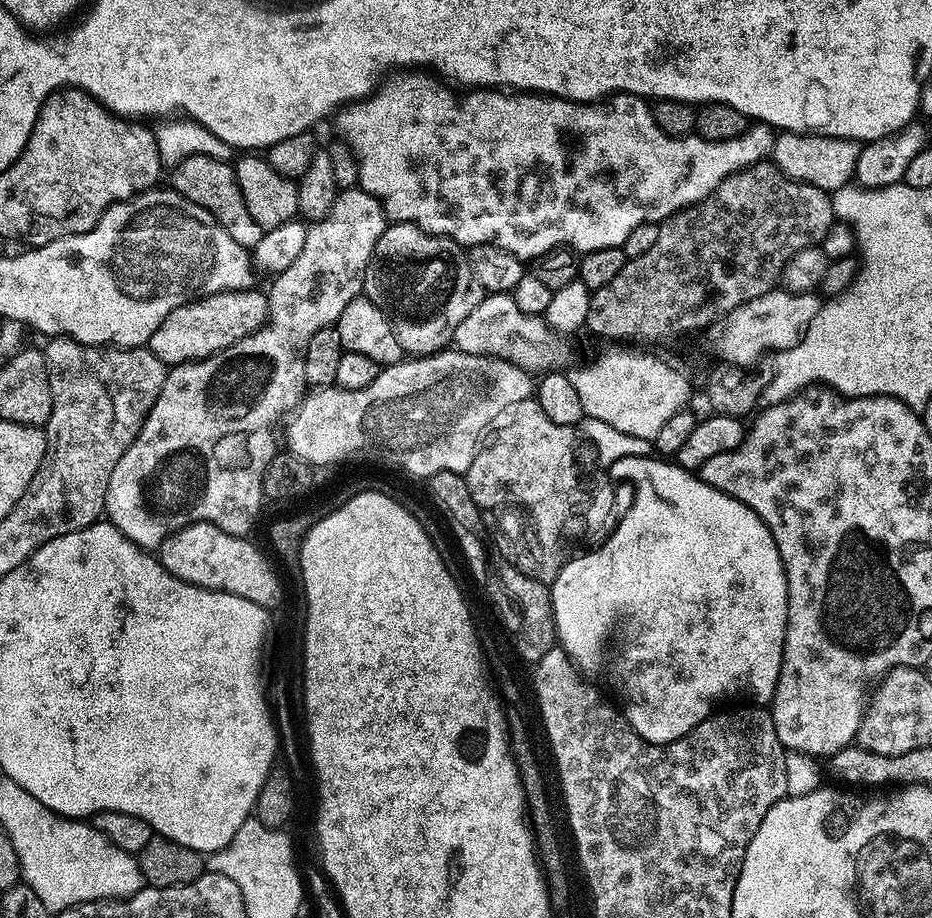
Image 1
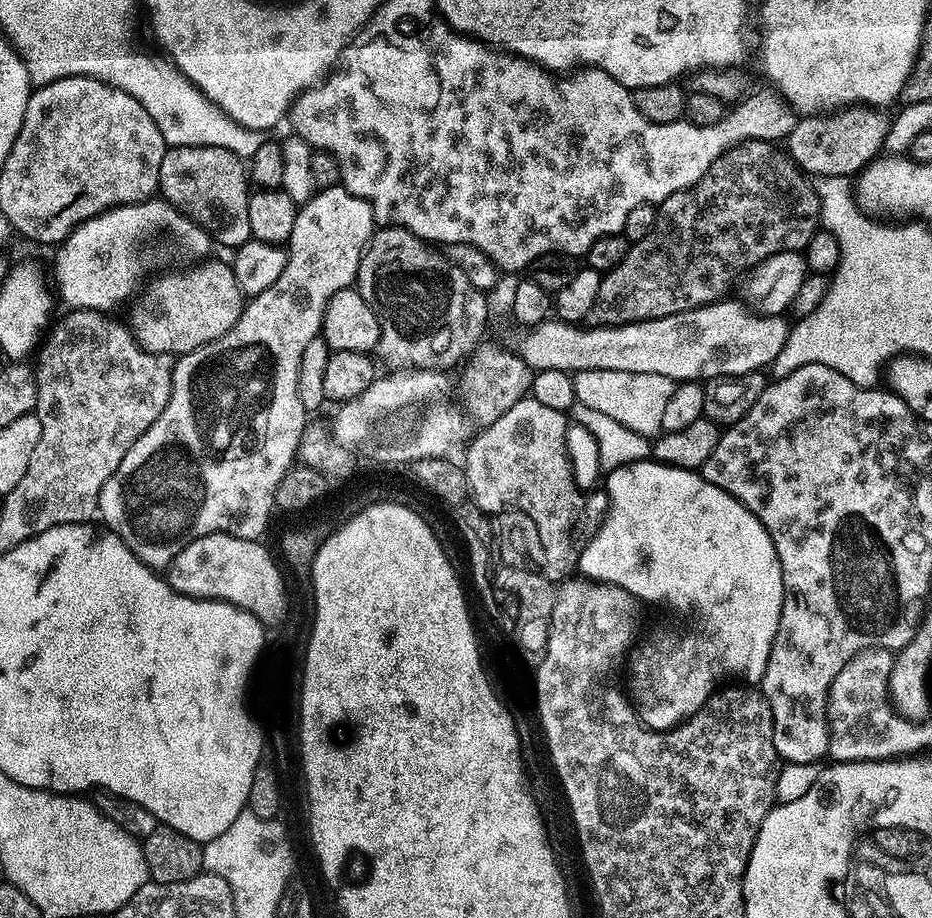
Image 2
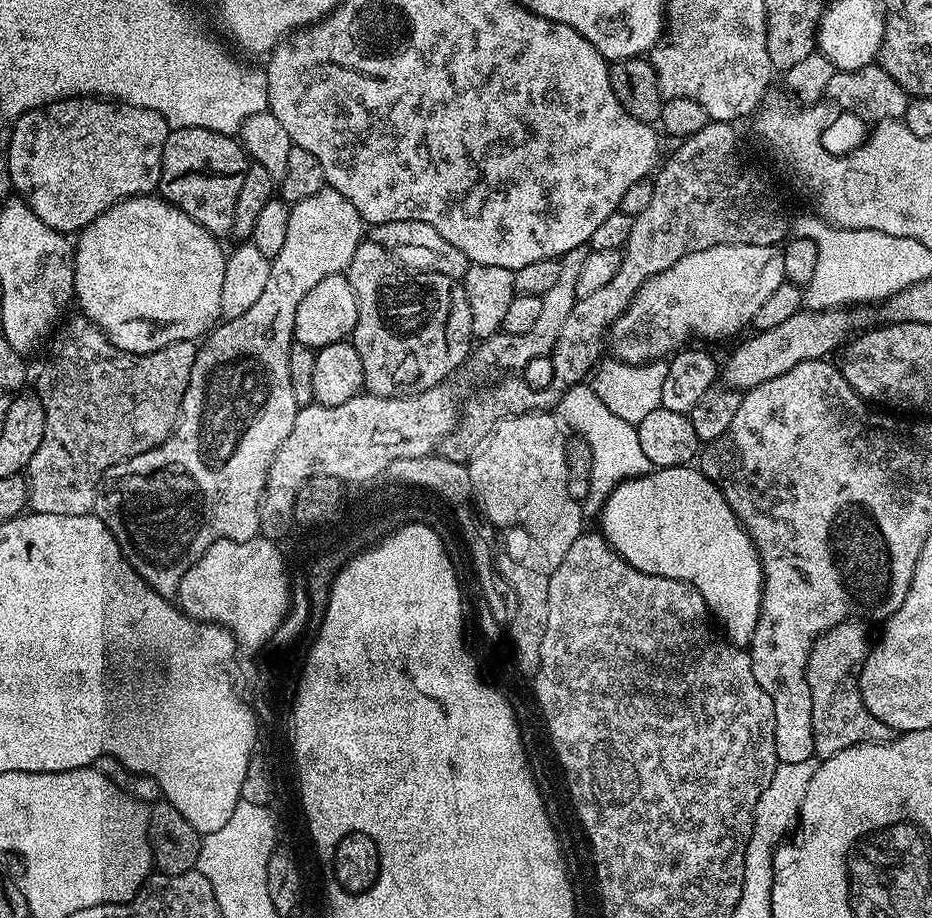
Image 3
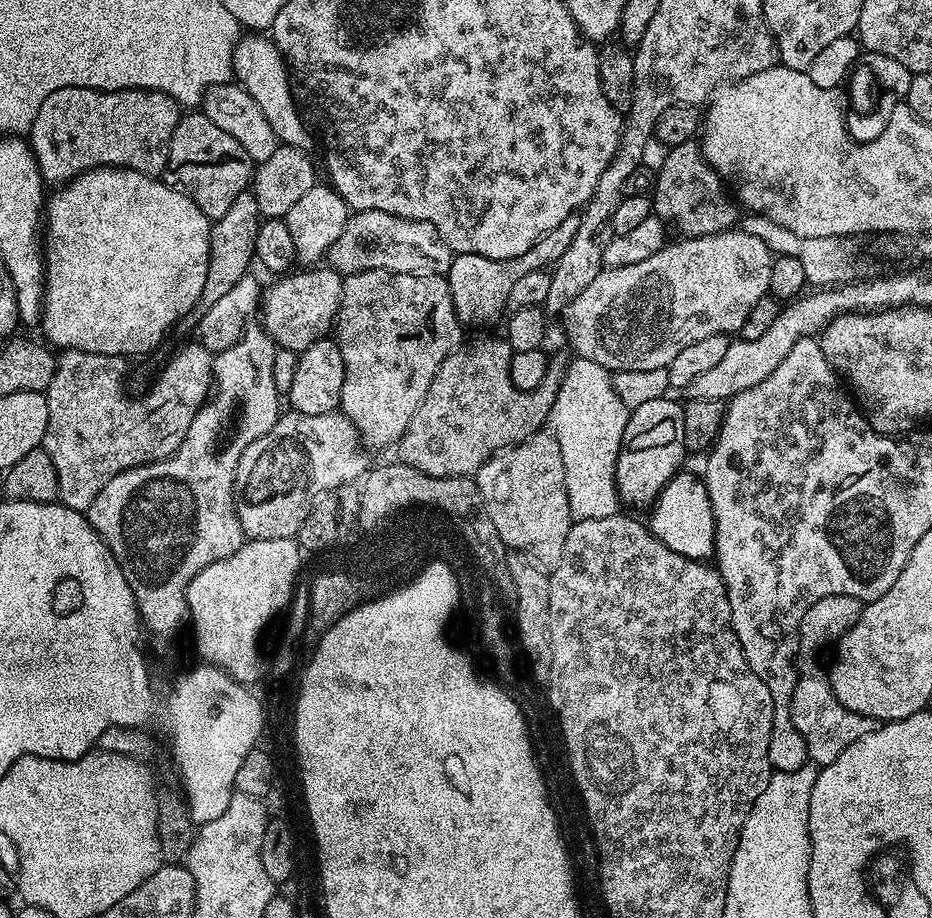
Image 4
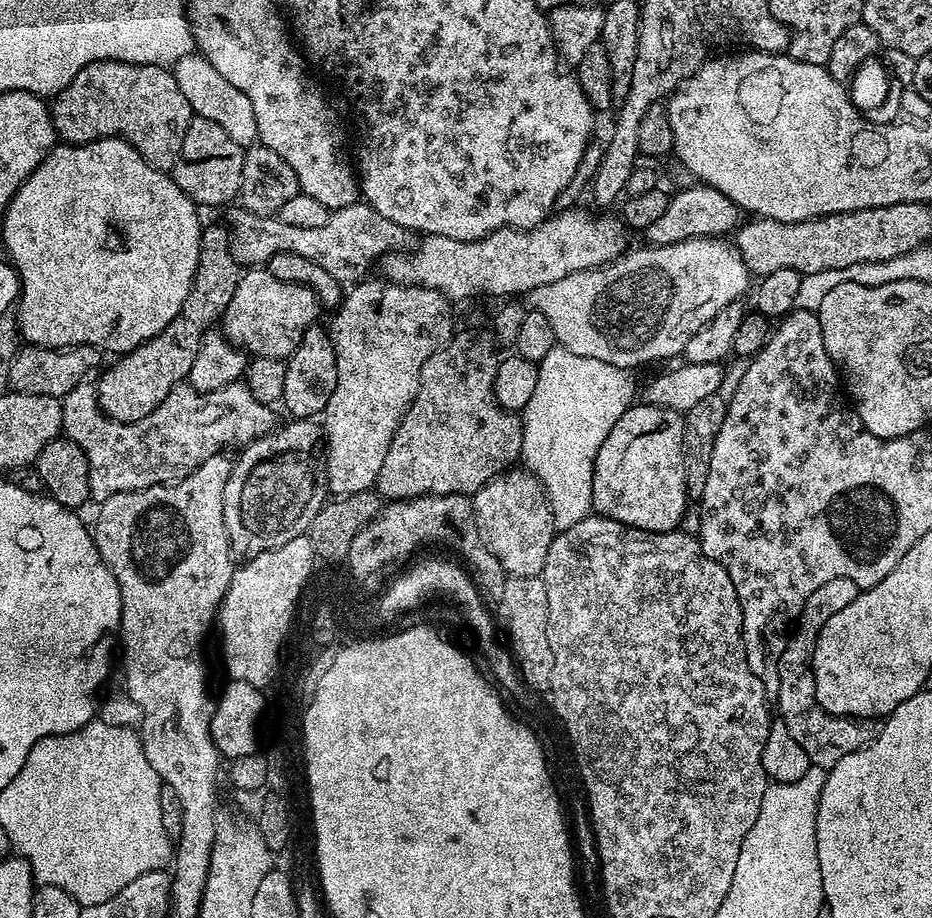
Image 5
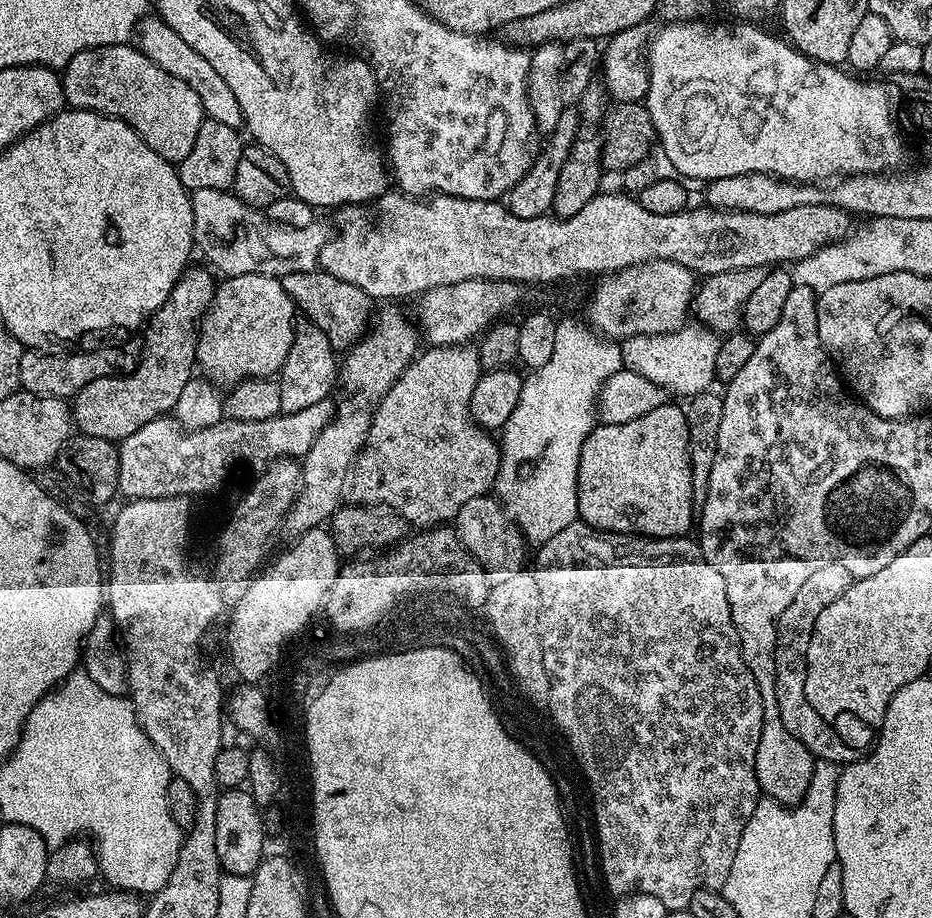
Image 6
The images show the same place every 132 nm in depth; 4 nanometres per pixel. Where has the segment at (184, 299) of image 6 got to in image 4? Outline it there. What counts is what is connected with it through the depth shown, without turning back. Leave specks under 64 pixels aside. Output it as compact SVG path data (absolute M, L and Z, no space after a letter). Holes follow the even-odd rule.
M250 190L238 194L238 198L234 198L230 210L226 210L226 214L222 214L222 218L215 220L210 234L210 262L206 274L206 286L202 288L200 301L197 302L191 313L184 317L183 327L188 327L188 330L195 329L202 314L206 310L210 310L210 306L214 306L214 302L219 302L243 276L249 275L251 268L248 267L253 267L256 258L256 243L261 223L258 198L254 198L254 194Z

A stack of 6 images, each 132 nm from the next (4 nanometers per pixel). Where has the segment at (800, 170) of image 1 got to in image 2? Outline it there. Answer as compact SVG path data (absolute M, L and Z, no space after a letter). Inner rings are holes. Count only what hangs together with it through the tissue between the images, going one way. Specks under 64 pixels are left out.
M845 106L827 114L805 115L788 135L786 151L805 174L855 177L881 155L890 123L889 113L884 112L876 106Z

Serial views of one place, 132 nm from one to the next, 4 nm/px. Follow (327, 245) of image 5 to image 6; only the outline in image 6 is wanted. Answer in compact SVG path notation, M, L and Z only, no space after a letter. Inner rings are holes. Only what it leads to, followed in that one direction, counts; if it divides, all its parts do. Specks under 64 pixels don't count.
M198 190L191 193L191 198L195 247L221 277L262 274L279 278L286 274L317 271L322 246L326 246L330 239L326 225L320 222L310 226L279 224L261 209L241 200L232 190Z

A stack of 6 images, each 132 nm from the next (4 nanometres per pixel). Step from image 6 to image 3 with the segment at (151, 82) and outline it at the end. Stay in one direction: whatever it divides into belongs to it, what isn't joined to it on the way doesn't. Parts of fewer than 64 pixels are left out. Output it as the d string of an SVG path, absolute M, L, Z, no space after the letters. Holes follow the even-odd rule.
M73 98L70 100L56 100L47 104L45 108L35 108L22 114L11 125L12 137L6 141L8 149L8 169L15 195L25 201L46 226L65 234L78 234L90 222L94 222L108 208L114 207L119 200L128 200L132 196L146 196L155 193L160 186L160 171L162 170L162 146L166 146L169 127L160 112L139 108L133 104L113 102L107 98Z

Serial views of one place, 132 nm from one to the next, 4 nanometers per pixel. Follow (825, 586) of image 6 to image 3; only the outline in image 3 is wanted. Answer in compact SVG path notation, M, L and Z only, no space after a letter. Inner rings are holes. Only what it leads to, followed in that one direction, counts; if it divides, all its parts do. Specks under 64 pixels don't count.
M858 619L842 622L820 635L810 652L806 678L812 699L814 746L820 760L829 760L841 750L850 750L850 746L879 744L893 739L892 728L870 714L860 693L860 668L870 649L868 628L865 621Z

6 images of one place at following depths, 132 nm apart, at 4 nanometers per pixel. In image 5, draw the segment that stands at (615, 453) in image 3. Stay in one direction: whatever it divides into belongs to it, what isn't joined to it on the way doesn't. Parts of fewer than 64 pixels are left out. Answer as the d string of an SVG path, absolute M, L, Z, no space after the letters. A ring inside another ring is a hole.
M559 346L552 348L550 354L546 354L546 358L542 358L538 362L538 383L534 390L534 394L530 397L530 402L526 402L522 413L524 421L524 433L522 434L522 450L520 451L520 460L523 467L532 475L540 479L540 485L544 487L544 493L548 499L550 510L554 514L554 522L557 529L563 530L570 526L578 526L578 522L582 522L587 516L593 515L592 495L594 494L594 460L598 458L598 446L602 446L602 442L606 442L606 434L610 434L610 430L614 430L614 422L618 422L618 418L622 418L622 414L626 414L626 410L631 408L634 403L634 397L637 395L638 384L632 381L633 373L627 368L619 368L618 366L610 366L610 362L598 362L598 358L582 358L582 354L574 354L570 350Z

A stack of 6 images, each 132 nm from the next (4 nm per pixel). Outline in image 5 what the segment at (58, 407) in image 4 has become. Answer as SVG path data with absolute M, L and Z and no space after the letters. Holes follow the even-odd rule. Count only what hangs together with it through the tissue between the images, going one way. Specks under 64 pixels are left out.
M81 382L60 400L62 432L86 454L90 470L90 497L103 502L119 492L142 490L155 484L185 480L206 458L235 444L247 446L277 427L277 409L258 402L242 382L222 386L213 392L199 392L185 382L146 418L138 422L118 422L98 406L96 385Z

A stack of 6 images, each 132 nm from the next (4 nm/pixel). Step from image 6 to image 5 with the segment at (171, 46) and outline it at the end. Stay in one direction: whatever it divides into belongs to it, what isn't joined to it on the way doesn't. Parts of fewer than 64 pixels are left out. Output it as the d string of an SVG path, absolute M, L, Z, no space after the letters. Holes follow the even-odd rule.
M193 54L178 58L178 62L171 65L172 76L182 89L182 94L186 94L186 102L190 102L193 113L202 118L210 118L210 122L215 122L234 138L242 146L252 146L258 140L258 118L254 118L254 106L250 106L250 98L242 94L242 90L237 90L210 66L210 62L204 56Z

